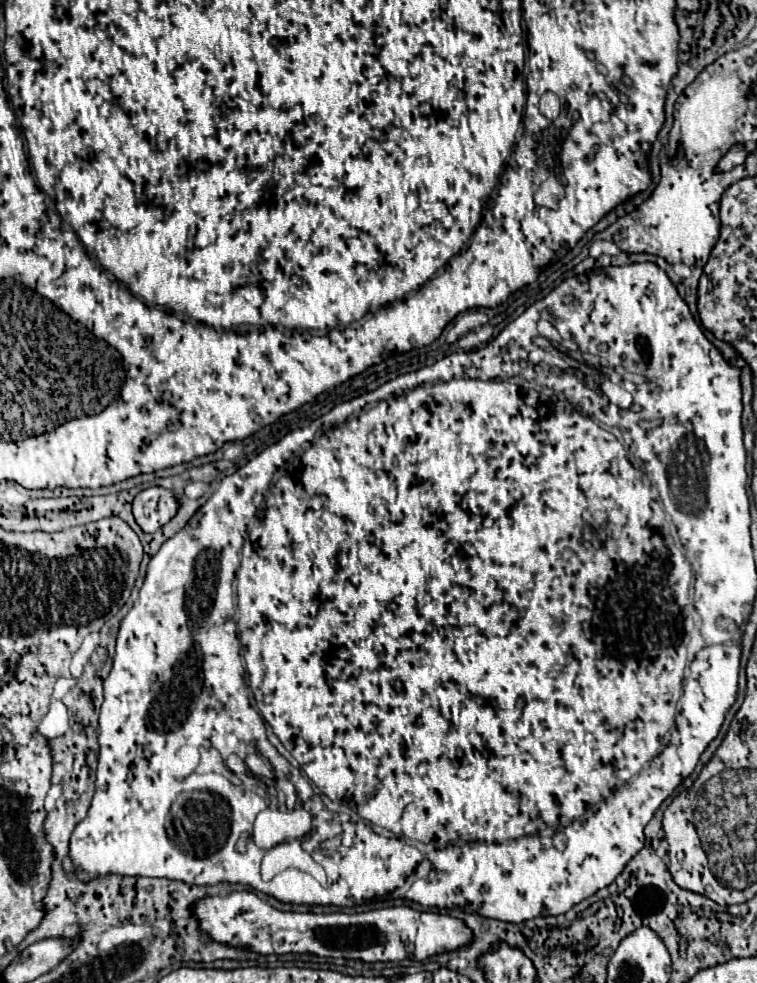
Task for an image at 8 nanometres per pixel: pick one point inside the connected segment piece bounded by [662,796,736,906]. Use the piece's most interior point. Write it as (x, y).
(688, 864)

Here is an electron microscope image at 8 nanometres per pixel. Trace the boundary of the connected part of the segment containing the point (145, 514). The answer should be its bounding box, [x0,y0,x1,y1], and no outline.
[134,486,178,532]

